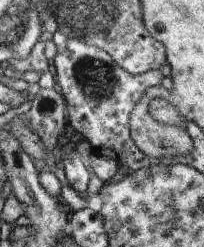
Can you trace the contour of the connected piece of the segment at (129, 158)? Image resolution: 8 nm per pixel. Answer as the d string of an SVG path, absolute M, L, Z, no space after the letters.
M60 29L55 33L43 30L39 41L53 40L57 47L57 53L53 59L53 70L56 74L62 94L68 104L69 124L77 135L81 134L92 146L94 152L116 161L116 165L128 167L132 172L139 168L146 168L152 165L159 165L162 161L155 157L149 157L133 144L129 138L129 112L137 104L147 87L159 85L163 76L159 70L151 70L142 74L130 74L122 66L114 61L106 51L100 50L79 38L67 37Z

